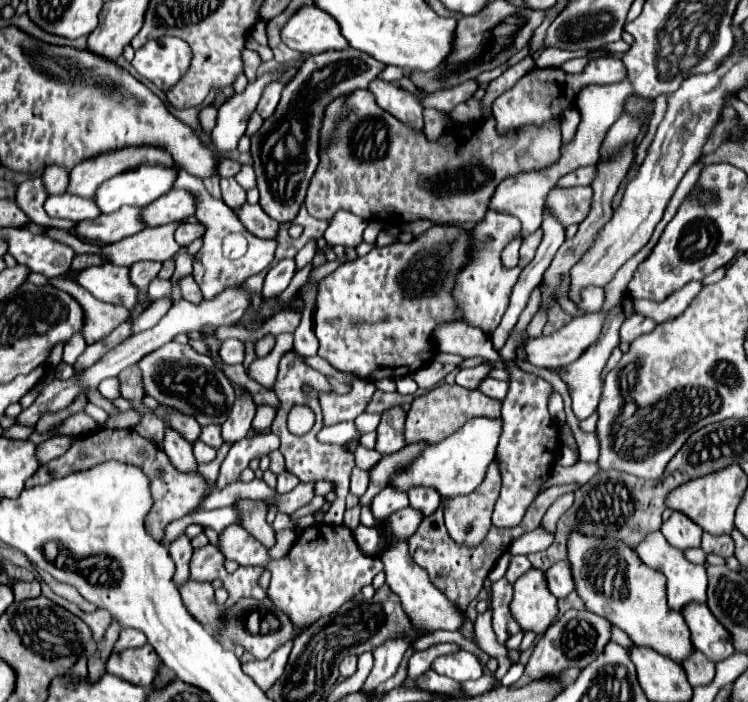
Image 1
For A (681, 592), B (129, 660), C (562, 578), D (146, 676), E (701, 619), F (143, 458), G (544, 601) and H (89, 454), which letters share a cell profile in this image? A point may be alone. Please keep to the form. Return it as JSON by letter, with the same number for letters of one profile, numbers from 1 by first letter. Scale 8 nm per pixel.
{"A":1,"B":2,"C":3,"D":2,"E":4,"F":5,"G":6,"H":5}

